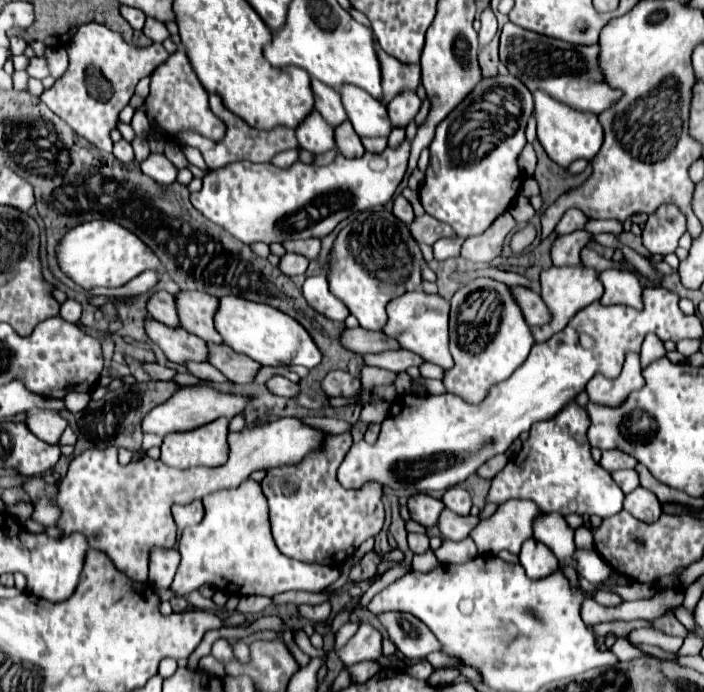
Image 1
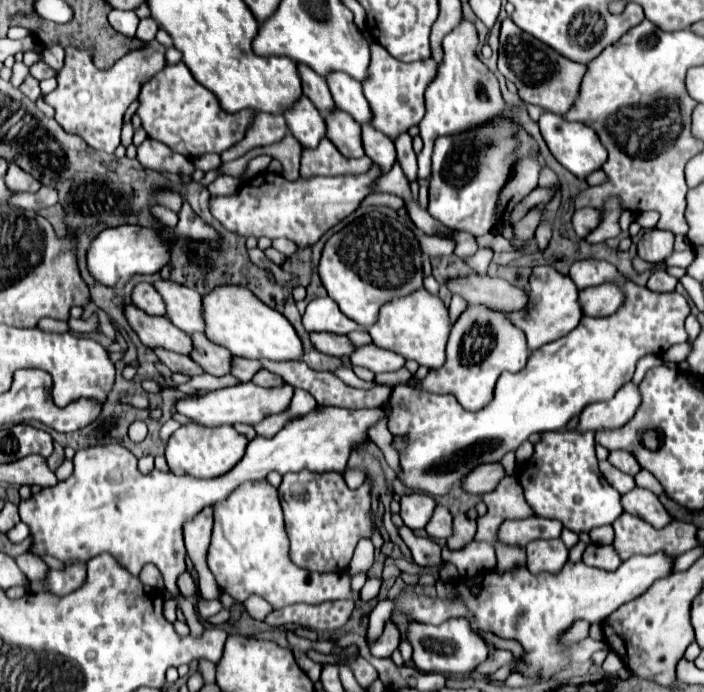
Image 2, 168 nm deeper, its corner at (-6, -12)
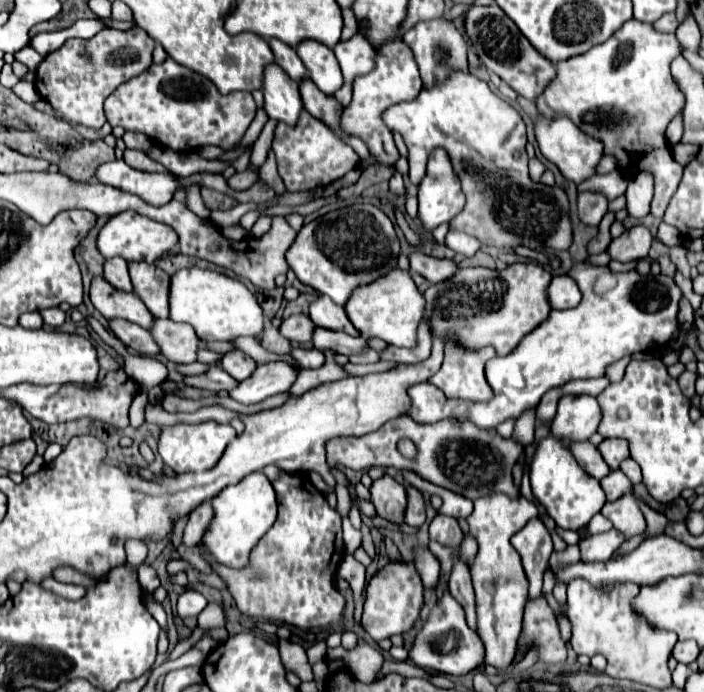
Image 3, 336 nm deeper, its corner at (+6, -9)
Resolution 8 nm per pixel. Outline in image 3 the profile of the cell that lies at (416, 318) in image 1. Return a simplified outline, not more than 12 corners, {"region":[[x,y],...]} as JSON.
{"region":[[408,271],[352,293],[362,337],[416,347],[424,295]]}

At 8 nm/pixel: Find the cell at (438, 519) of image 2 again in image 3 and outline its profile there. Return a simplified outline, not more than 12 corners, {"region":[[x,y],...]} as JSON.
{"region":[[408,487],[406,523],[420,527],[426,521],[422,493]]}

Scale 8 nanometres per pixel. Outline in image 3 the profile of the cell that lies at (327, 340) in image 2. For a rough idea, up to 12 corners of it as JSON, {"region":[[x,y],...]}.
{"region":[[292,315],[280,333],[290,341],[310,343],[316,325],[308,315]]}

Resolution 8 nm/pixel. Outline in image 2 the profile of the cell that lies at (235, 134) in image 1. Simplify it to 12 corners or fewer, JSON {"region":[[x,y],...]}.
{"region":[[256,114],[248,132],[222,162],[240,158],[256,146],[280,142],[286,132],[284,116]]}

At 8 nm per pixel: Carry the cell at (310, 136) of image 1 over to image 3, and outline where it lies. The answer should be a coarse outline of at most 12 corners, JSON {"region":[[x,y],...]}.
{"region":[[280,67],[264,71],[264,111],[294,127],[304,103]]}

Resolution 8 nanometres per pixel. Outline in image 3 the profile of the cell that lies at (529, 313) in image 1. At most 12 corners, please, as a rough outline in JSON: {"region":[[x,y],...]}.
{"region":[[416,251],[410,269],[436,285],[458,273],[458,263]]}

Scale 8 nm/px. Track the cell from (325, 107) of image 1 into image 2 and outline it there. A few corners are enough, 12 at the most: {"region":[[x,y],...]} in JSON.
{"region":[[298,64],[304,96],[324,114],[334,110],[326,80]]}

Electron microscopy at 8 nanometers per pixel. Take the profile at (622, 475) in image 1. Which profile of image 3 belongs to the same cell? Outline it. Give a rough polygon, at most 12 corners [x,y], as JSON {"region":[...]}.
{"region":[[574,441],[570,449],[580,467],[600,481],[610,467],[590,441]]}

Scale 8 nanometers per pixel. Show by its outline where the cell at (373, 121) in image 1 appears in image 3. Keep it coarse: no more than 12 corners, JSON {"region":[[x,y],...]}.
{"region":[[304,41],[296,53],[308,77],[332,97],[344,85],[326,45]]}

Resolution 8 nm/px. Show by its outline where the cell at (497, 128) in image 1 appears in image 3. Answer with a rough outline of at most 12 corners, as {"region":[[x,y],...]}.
{"region":[[434,149],[418,187],[426,231],[466,205],[450,155]]}

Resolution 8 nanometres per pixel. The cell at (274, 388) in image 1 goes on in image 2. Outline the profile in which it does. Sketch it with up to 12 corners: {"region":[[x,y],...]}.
{"region":[[260,368],[252,382],[264,388],[280,386],[280,376]]}

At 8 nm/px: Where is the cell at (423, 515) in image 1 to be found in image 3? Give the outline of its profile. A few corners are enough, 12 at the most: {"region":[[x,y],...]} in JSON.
{"region":[[392,477],[372,483],[380,517],[404,523],[408,493]]}

